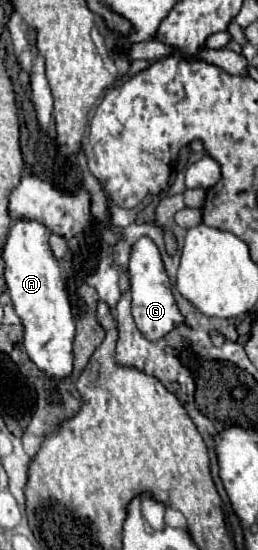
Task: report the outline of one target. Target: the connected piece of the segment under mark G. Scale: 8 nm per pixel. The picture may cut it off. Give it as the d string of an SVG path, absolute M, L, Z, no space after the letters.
M140 237L132 245L130 259L128 259L128 277L130 277L130 295L132 295L132 317L136 327L148 341L152 343L160 341L176 325L182 325L186 321L172 295L172 285L166 275L166 267L162 263L160 251L150 237Z

